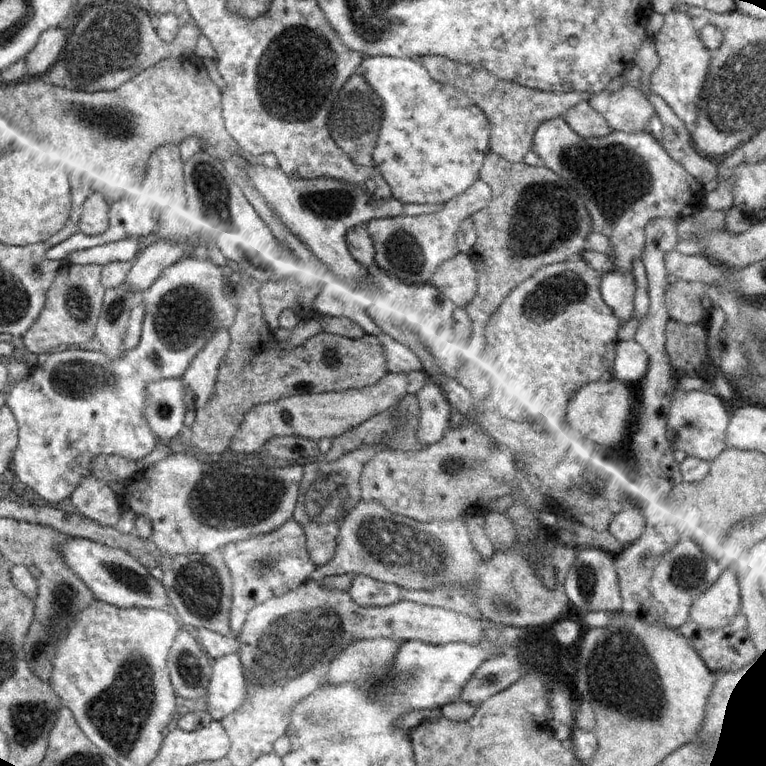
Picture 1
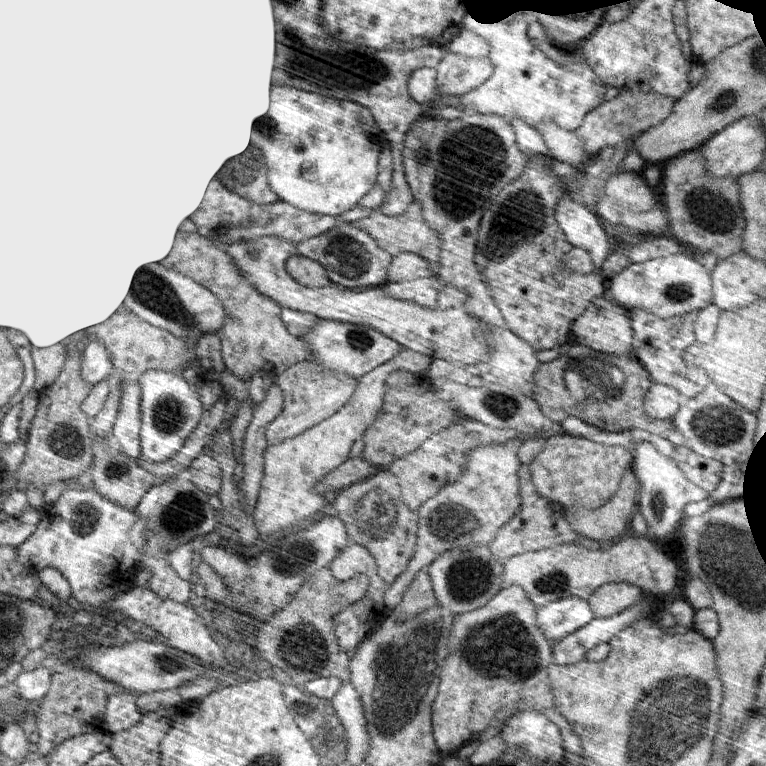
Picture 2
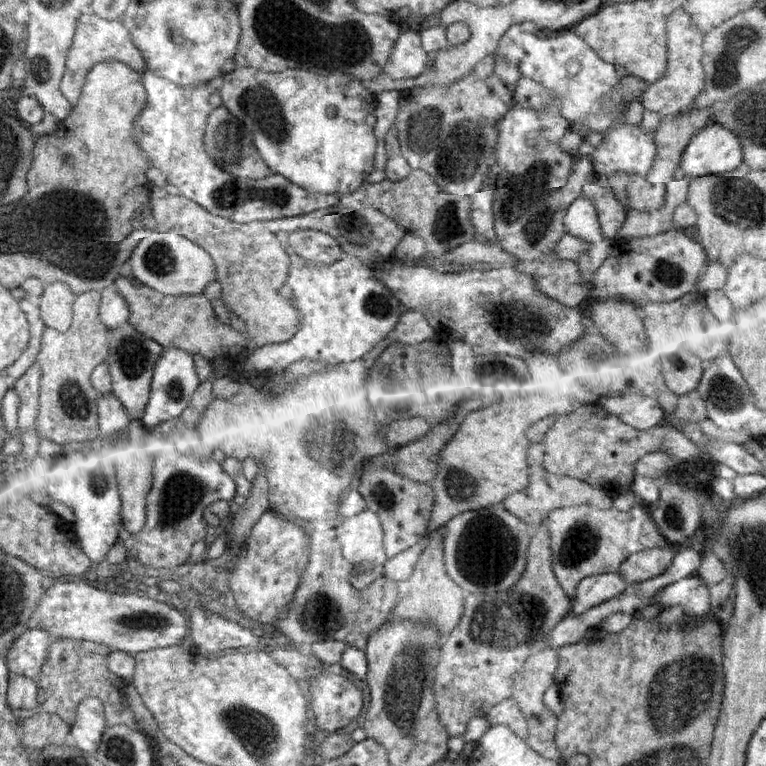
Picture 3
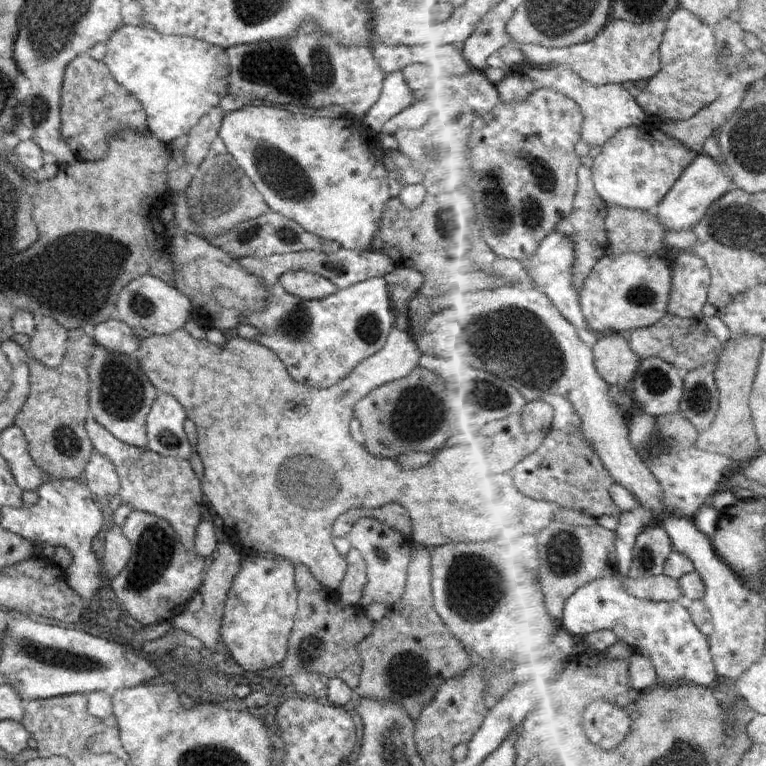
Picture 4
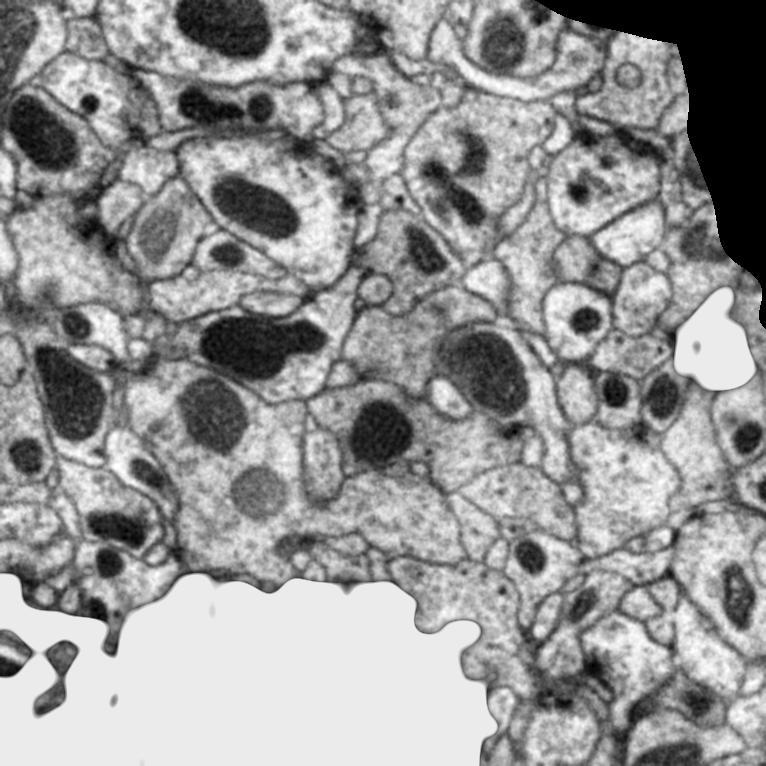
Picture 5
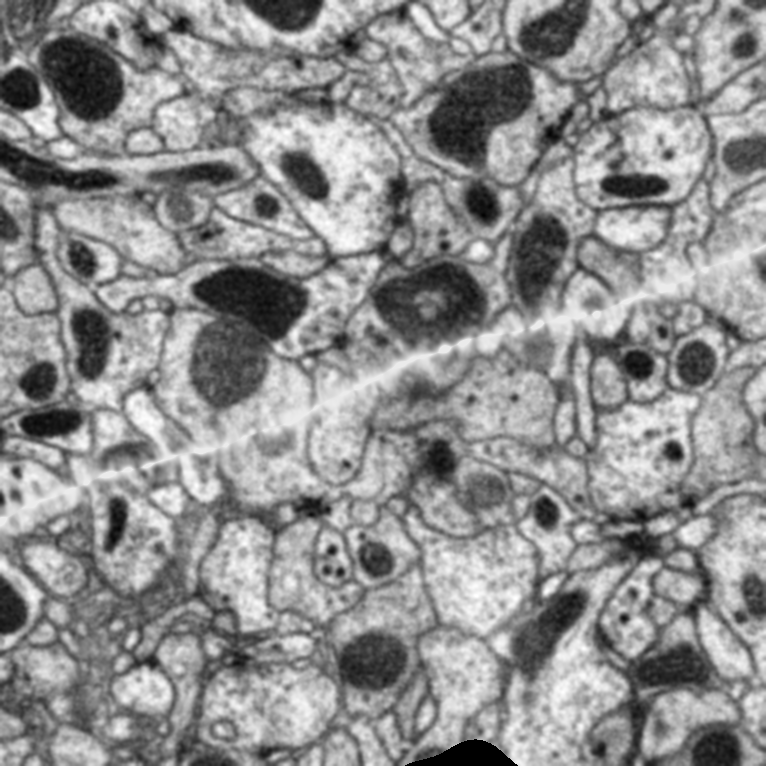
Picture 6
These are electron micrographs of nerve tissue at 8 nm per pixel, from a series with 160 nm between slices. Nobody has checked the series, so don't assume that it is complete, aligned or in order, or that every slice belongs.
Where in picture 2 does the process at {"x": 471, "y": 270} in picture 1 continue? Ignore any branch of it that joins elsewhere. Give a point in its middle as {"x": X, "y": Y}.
{"x": 406, "y": 266}

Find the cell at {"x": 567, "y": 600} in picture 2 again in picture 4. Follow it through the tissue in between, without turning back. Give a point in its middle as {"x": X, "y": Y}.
{"x": 664, "y": 630}

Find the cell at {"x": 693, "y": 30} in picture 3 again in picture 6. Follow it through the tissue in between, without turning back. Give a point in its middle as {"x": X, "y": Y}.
{"x": 654, "y": 76}

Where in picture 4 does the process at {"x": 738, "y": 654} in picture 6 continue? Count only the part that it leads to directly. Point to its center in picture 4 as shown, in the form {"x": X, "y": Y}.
{"x": 740, "y": 617}

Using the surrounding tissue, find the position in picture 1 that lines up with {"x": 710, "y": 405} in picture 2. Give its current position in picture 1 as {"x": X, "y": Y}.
{"x": 674, "y": 547}

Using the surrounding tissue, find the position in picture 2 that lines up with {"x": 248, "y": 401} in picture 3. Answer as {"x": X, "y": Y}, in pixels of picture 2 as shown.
{"x": 241, "y": 433}

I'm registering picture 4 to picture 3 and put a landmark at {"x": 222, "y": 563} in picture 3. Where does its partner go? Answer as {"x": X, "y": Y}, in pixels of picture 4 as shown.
{"x": 208, "y": 605}

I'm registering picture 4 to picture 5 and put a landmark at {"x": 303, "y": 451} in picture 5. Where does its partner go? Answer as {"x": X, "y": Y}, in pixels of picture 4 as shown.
{"x": 344, "y": 435}

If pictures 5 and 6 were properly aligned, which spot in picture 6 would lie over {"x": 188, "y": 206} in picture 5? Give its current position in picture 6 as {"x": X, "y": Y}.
{"x": 218, "y": 154}

